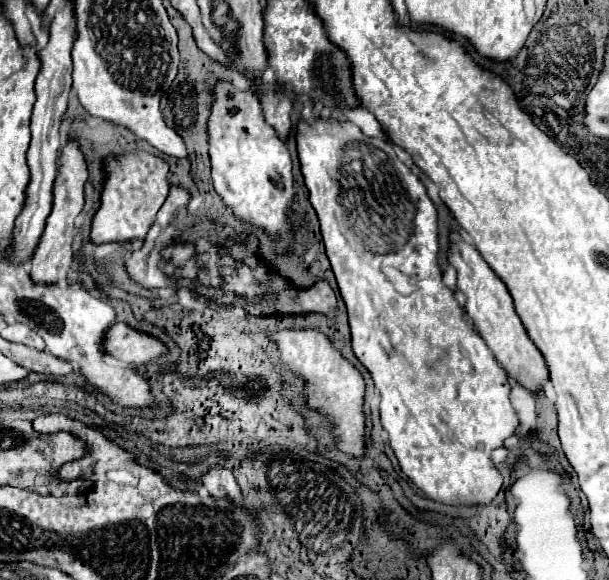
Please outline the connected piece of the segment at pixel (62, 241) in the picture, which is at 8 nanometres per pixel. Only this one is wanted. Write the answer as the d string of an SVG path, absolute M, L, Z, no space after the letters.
M69 141L61 149L61 167L59 175L55 179L53 187L53 211L47 217L47 227L41 235L41 241L33 253L31 259L31 279L35 283L61 283L67 277L67 271L73 265L73 229L75 229L75 217L83 209L83 185L87 181L87 165L83 161L83 155L75 141Z

